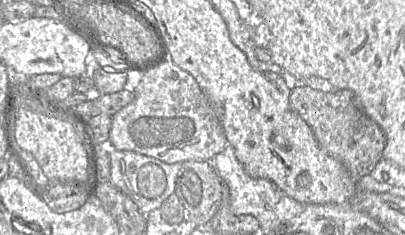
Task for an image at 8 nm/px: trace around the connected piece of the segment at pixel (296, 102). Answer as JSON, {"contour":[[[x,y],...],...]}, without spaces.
{"contour":[[[308,86],[297,87],[291,92],[290,106],[310,126],[322,149],[338,160],[356,183],[369,175],[383,158],[386,134],[358,106],[350,89],[323,92]]]}

